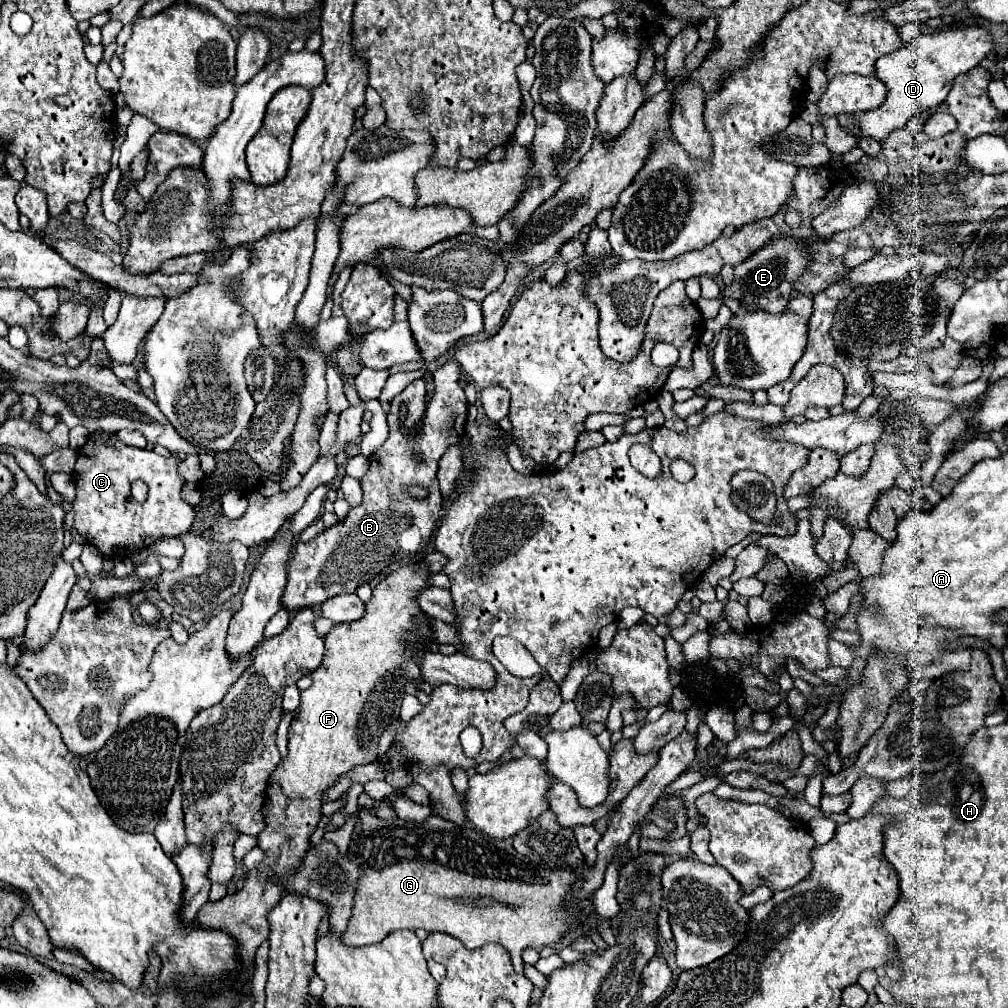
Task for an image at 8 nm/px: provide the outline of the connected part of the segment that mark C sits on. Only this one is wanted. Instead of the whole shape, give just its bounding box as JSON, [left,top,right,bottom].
[72,432,196,560]

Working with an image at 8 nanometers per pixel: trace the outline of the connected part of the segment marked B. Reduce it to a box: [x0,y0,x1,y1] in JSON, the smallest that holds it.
[282,362,468,610]

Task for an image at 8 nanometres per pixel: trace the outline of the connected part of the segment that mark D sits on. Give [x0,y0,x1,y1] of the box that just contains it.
[856,28,992,140]

